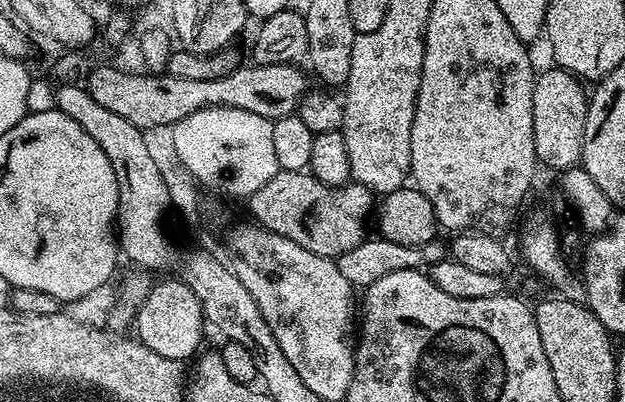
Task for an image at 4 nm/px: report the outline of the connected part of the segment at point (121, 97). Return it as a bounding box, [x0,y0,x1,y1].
[87,62,308,130]

